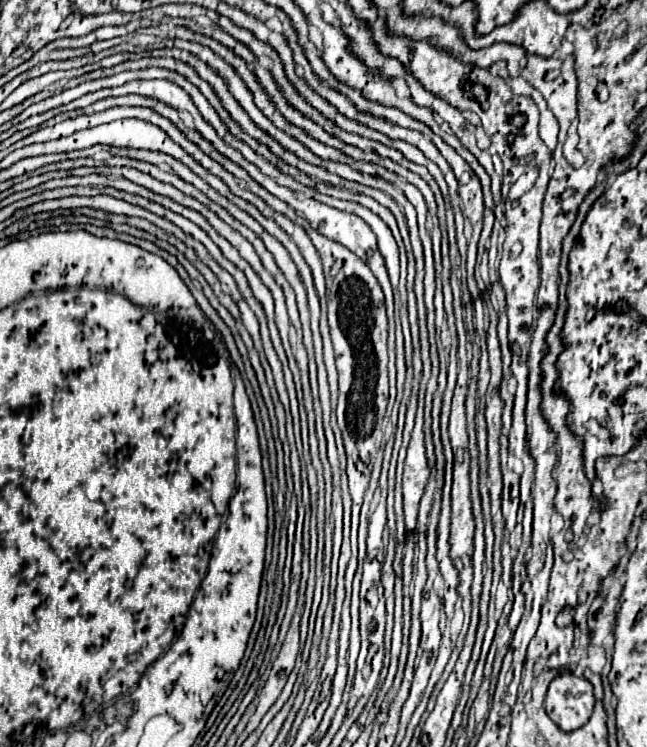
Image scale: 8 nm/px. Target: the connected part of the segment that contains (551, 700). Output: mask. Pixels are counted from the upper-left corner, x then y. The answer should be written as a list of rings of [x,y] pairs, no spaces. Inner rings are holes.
[[[566,670],[550,682],[544,704],[554,724],[562,730],[576,730],[590,718],[594,706],[592,684]]]

